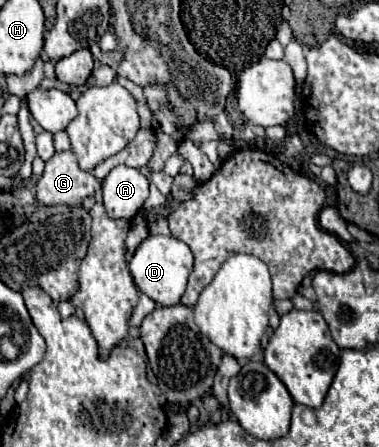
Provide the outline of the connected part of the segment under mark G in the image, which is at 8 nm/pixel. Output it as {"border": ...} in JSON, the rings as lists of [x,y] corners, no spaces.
{"border":[[[61,151],[45,163],[45,171],[37,181],[35,197],[39,205],[75,207],[95,193],[97,183],[99,181],[91,173],[77,165],[73,151]]]}

